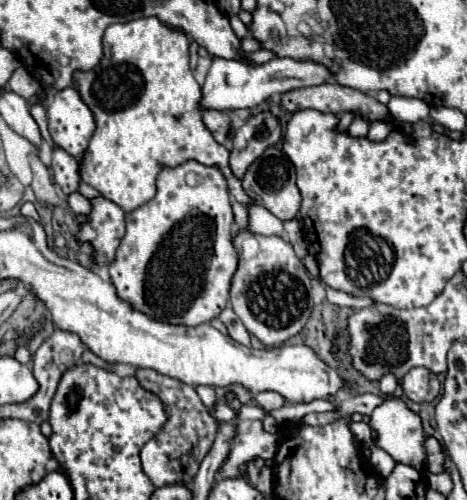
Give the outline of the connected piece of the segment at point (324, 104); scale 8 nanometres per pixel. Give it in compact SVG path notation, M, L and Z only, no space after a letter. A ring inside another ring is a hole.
M325 82L319 86L311 86L311 88L295 88L291 92L285 92L283 106L287 112L313 108L319 112L339 114L345 110L353 110L359 116L365 116L369 122L391 120L387 106L379 104L377 100L365 96L363 92L355 88L333 84L333 82Z

